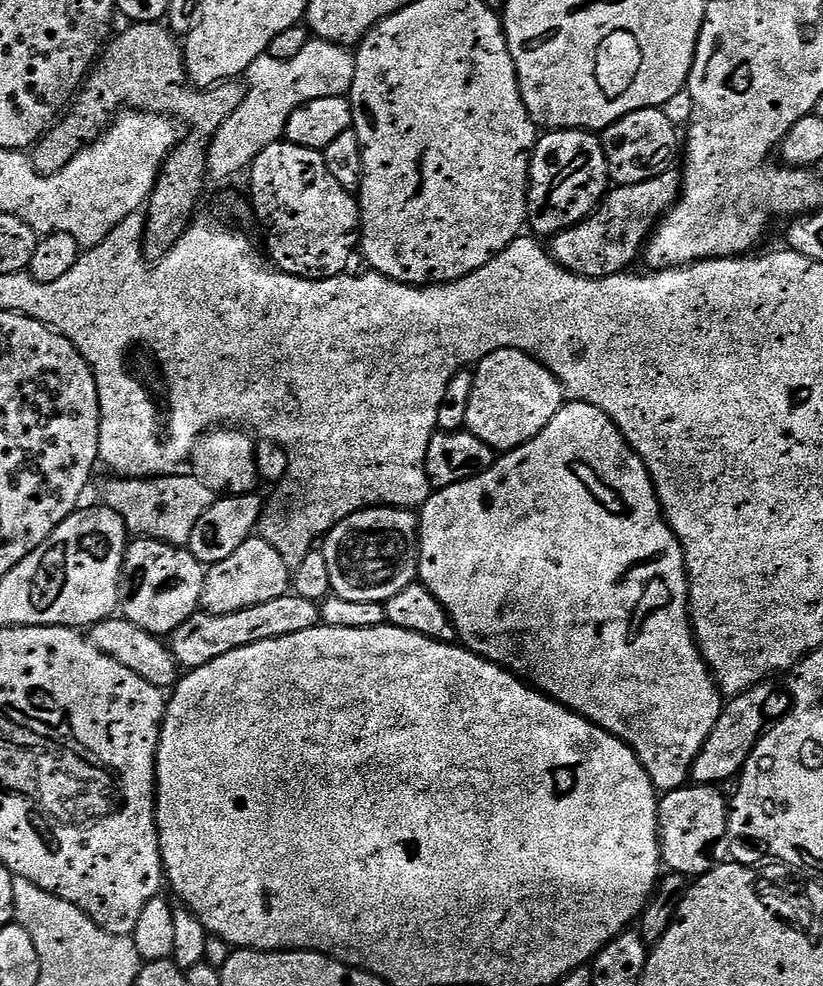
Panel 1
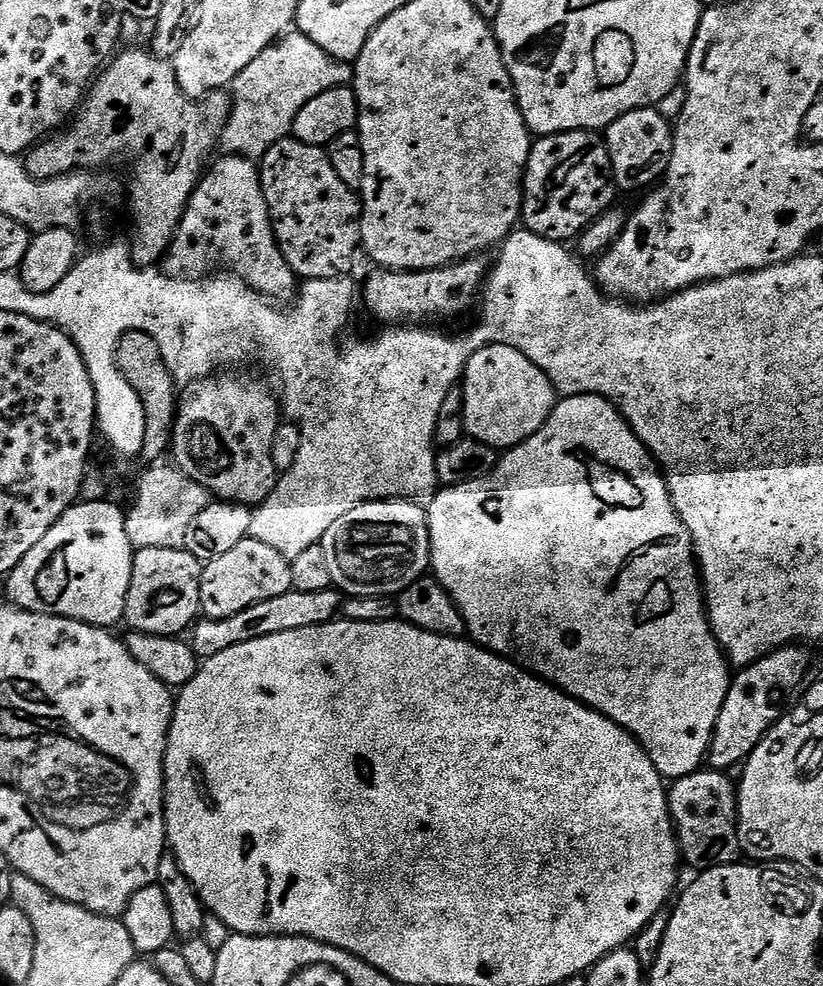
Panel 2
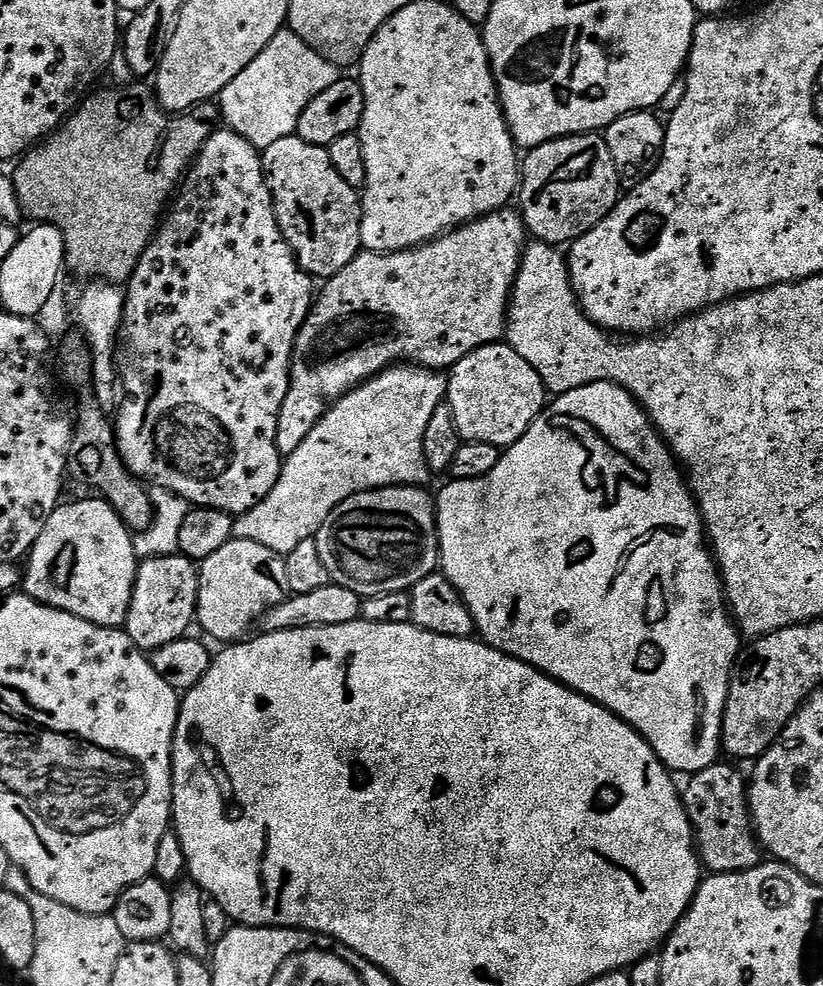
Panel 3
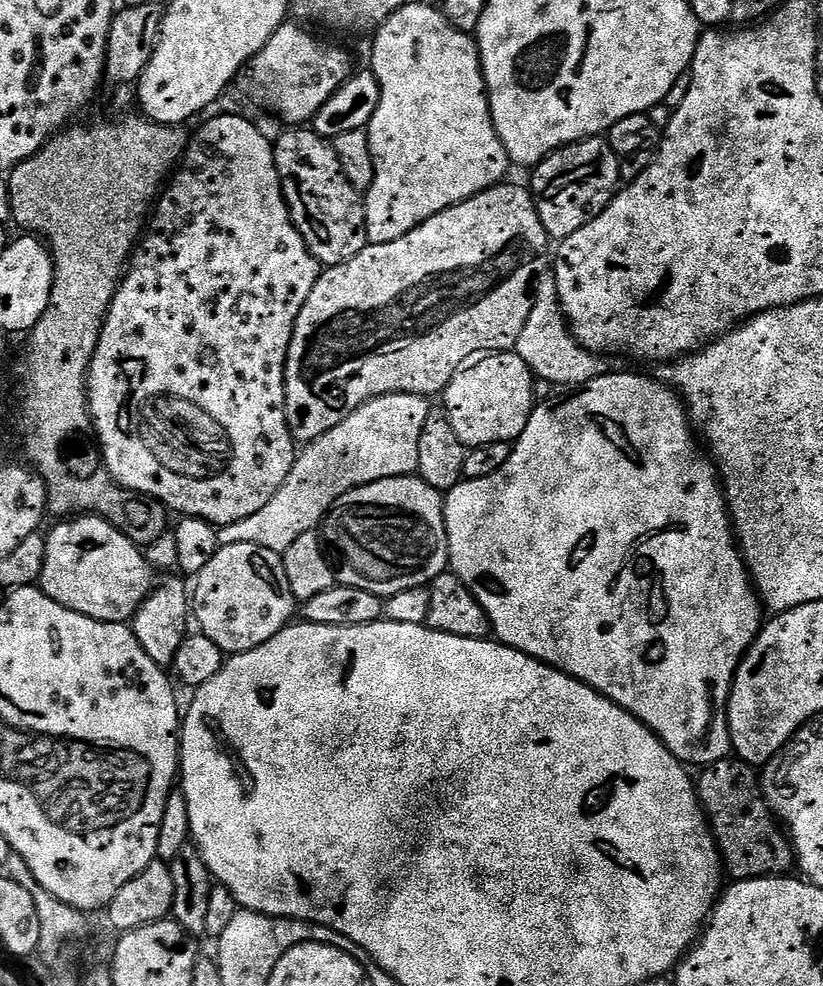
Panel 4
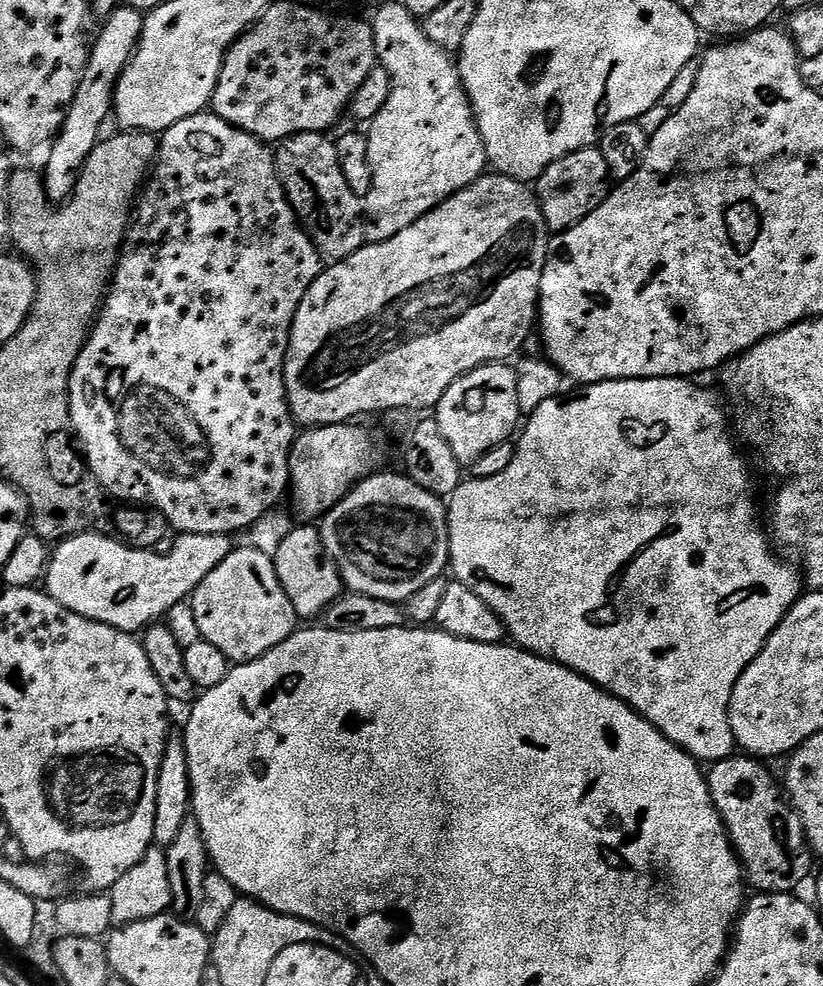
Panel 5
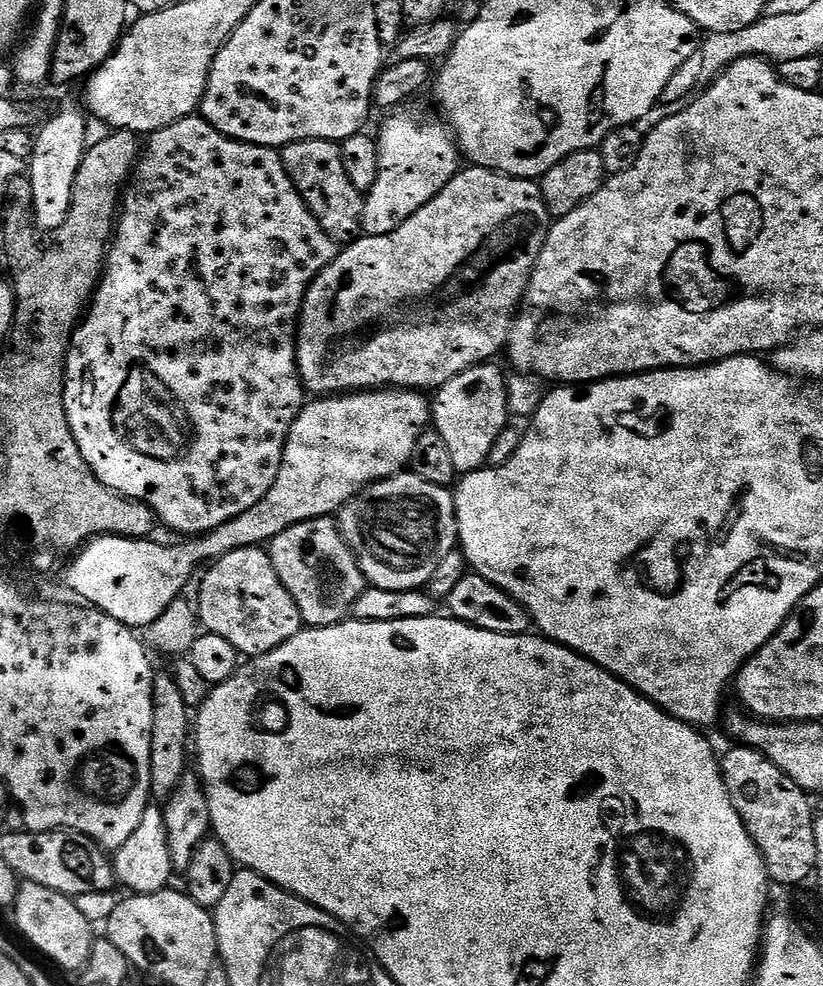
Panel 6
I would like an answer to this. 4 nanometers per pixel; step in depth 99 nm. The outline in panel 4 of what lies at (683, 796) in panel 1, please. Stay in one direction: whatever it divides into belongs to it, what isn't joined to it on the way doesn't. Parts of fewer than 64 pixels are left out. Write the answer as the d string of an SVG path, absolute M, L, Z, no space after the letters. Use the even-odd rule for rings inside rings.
M725 758L707 765L698 776L698 795L710 821L723 867L733 881L759 876L782 876L793 871L794 853L789 833L764 799L761 777L753 765Z

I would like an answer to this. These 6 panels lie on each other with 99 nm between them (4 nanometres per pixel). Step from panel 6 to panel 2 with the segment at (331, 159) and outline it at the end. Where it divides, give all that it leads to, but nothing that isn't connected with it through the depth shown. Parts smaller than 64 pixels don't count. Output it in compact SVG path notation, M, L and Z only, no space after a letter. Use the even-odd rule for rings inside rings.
M285 138L263 153L264 168L259 169L260 187L268 202L274 221L276 238L284 252L286 262L296 271L297 277L309 280L335 280L352 264L352 255L361 247L360 218L362 200L351 192L349 185L336 173L329 153L323 147L303 144L295 138Z

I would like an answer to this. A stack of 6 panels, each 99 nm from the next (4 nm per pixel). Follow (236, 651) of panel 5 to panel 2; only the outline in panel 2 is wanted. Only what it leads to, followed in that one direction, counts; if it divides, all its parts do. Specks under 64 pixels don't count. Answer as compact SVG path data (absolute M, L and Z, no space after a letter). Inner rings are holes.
M246 538L234 550L213 556L200 573L200 606L208 618L233 616L251 604L293 591L292 566L289 557L263 544L261 540Z

